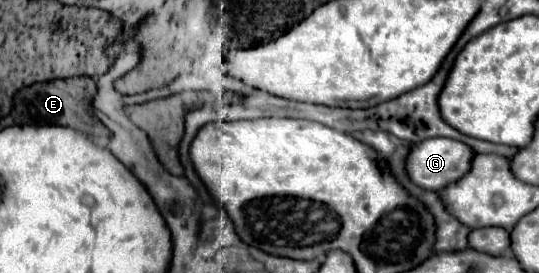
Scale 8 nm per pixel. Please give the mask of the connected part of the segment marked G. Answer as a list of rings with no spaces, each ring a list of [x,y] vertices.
[[[425,139],[419,145],[413,145],[411,155],[407,157],[407,171],[409,171],[409,177],[413,179],[415,185],[419,185],[423,189],[431,189],[431,191],[441,191],[449,183],[455,183],[469,173],[473,157],[475,157],[475,151],[461,141]]]

